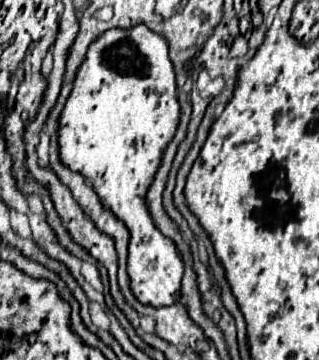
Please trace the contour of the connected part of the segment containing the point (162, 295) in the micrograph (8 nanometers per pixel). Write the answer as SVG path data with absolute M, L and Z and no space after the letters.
M136 25L132 29L110 29L100 35L90 47L76 75L74 89L68 97L68 103L60 117L58 143L60 159L72 171L82 173L86 179L92 179L94 189L98 191L106 209L120 217L130 229L130 247L128 247L128 275L134 295L152 307L164 307L176 303L176 293L182 287L184 261L178 253L178 247L172 239L164 237L150 217L146 203L146 193L154 181L156 171L162 165L164 149L172 141L180 123L180 103L176 95L176 73L168 57L168 41L162 35L150 31L146 25Z

